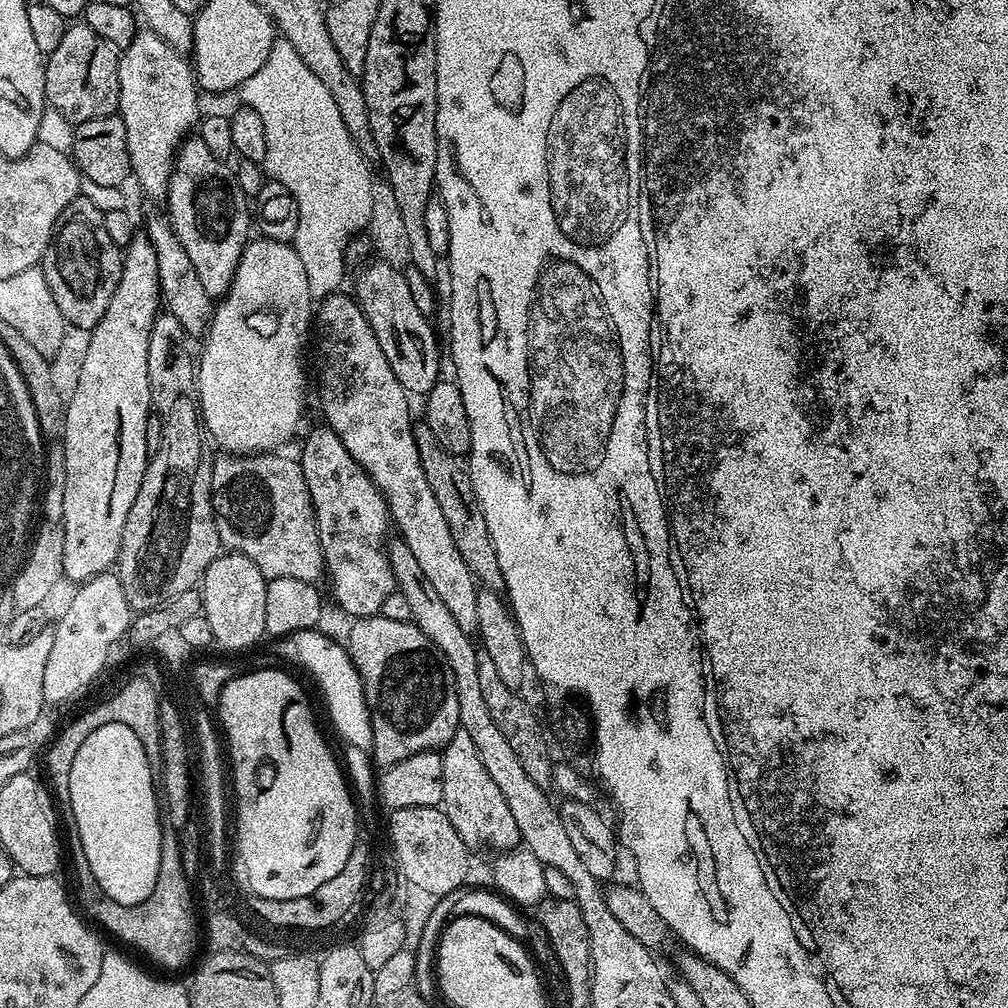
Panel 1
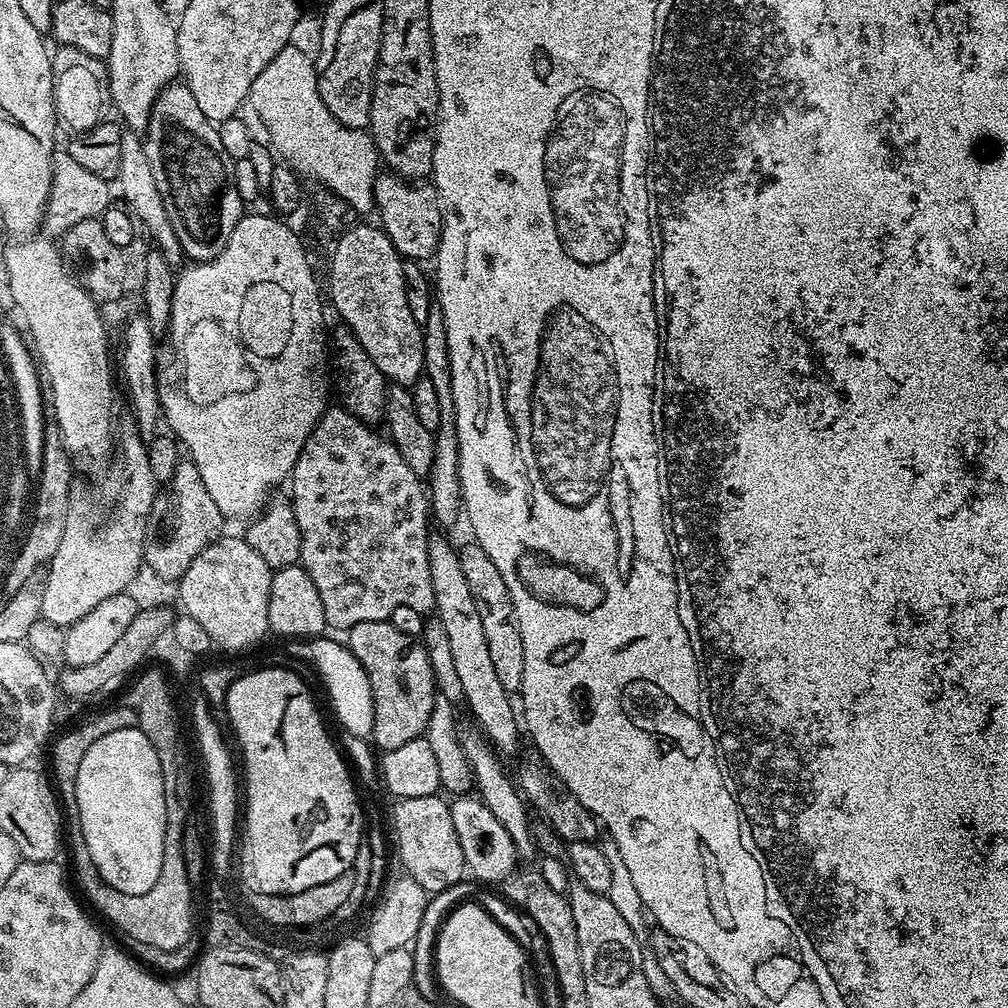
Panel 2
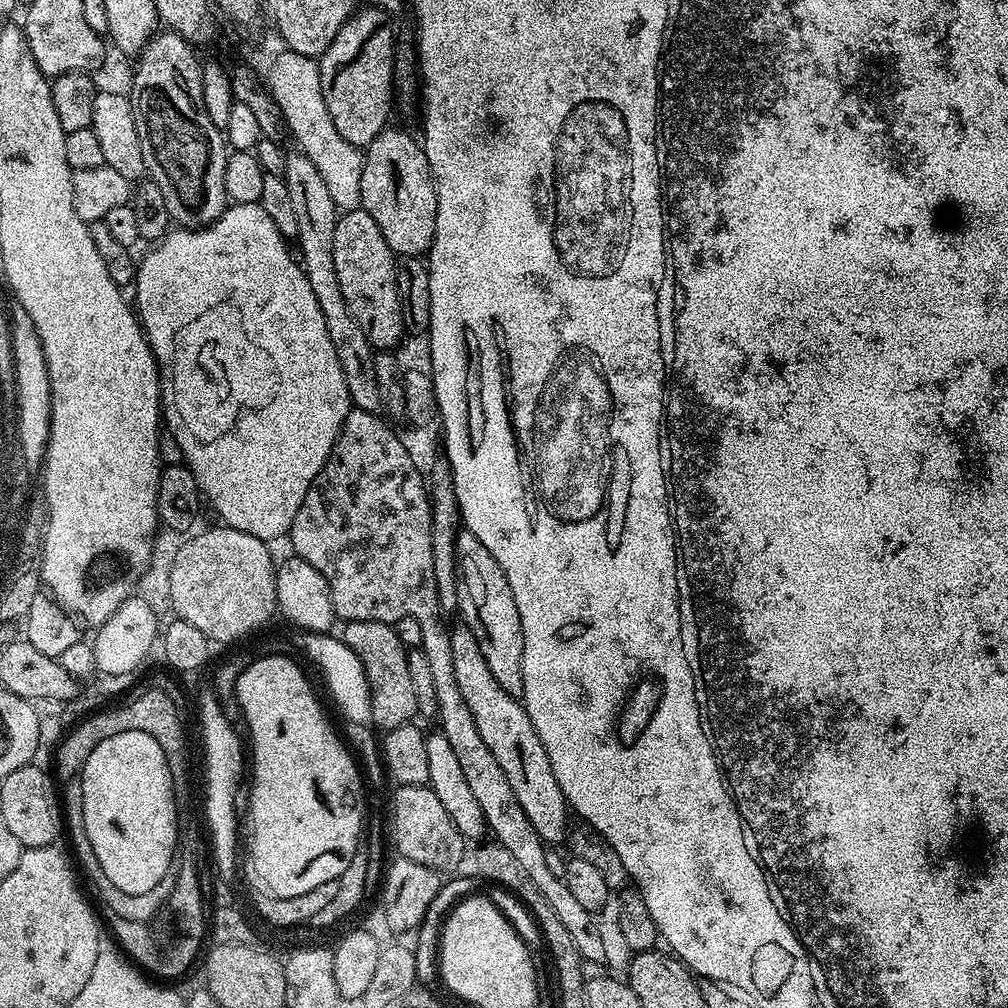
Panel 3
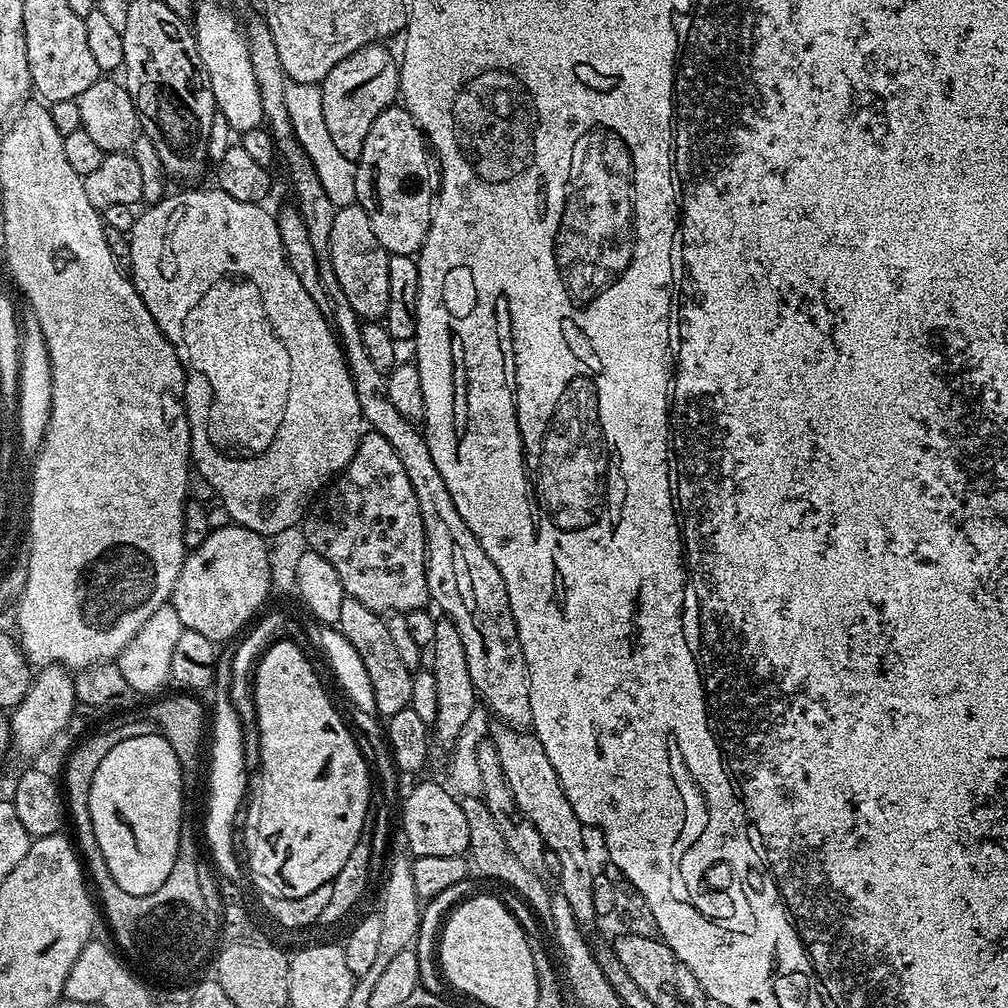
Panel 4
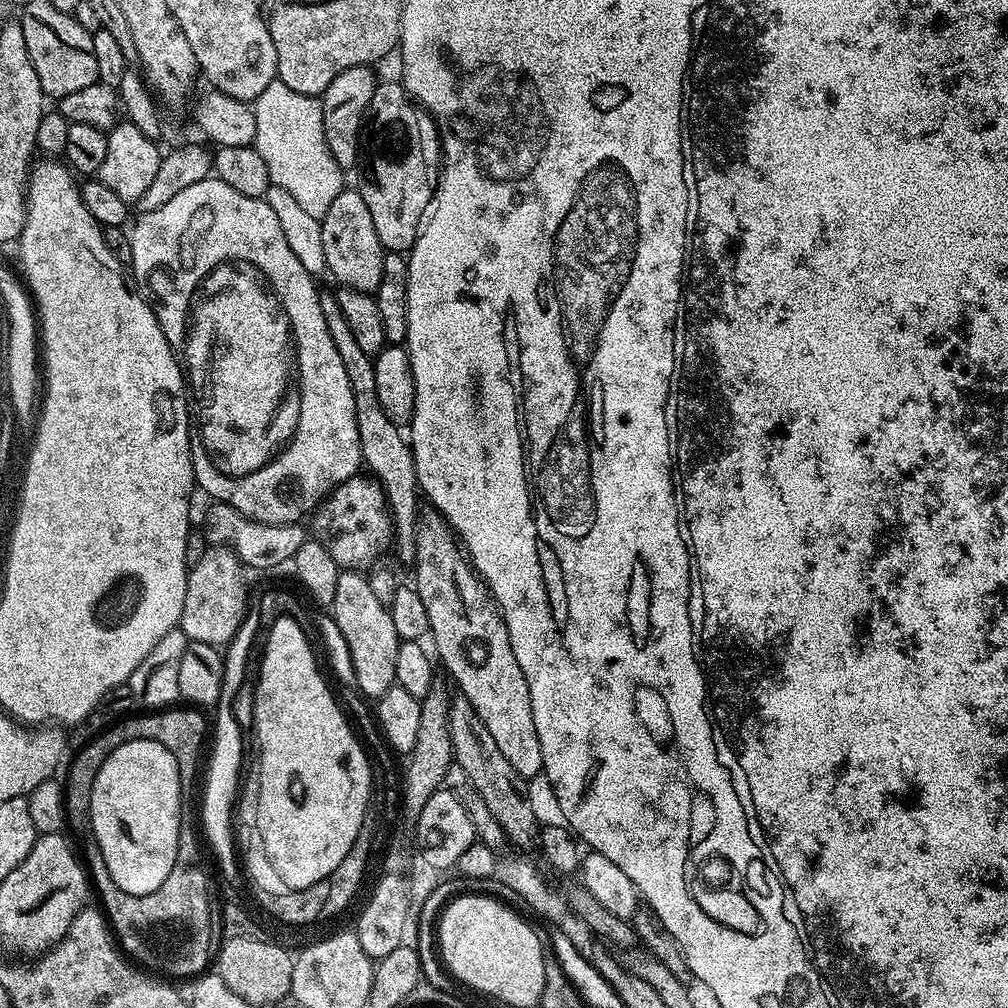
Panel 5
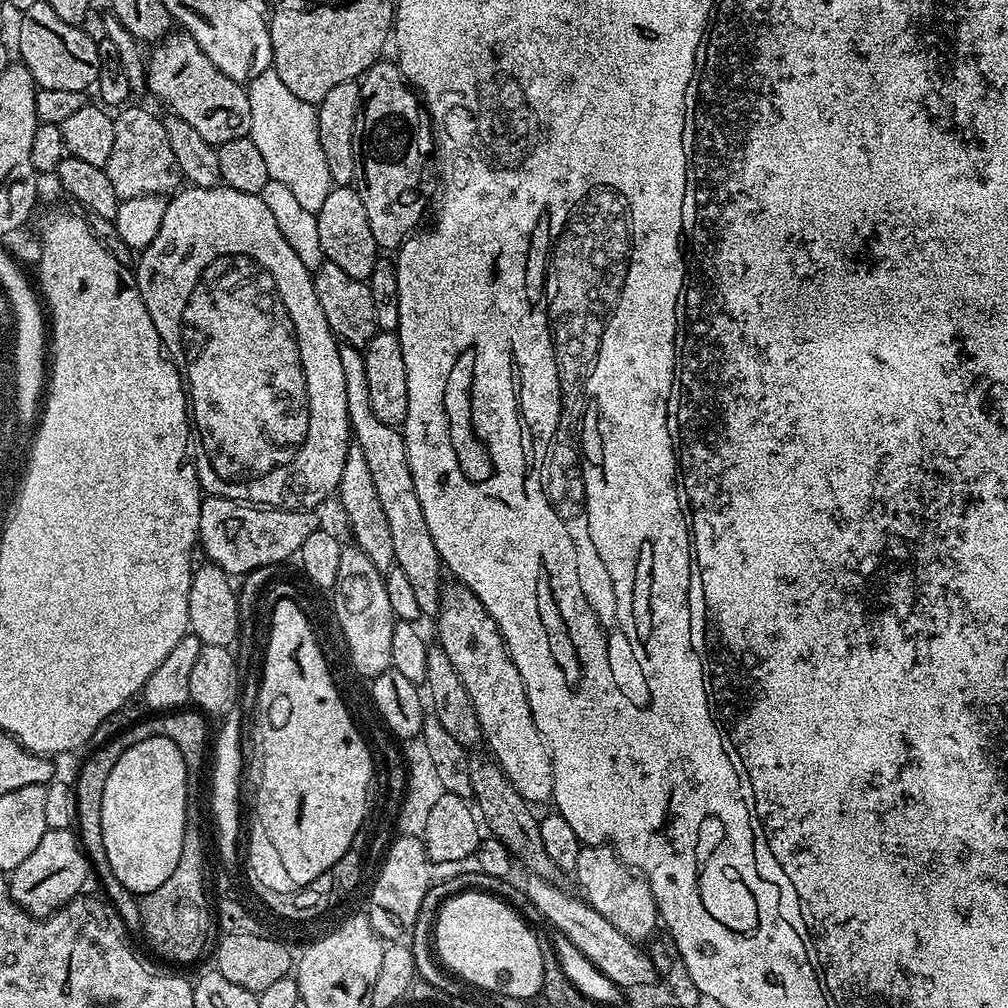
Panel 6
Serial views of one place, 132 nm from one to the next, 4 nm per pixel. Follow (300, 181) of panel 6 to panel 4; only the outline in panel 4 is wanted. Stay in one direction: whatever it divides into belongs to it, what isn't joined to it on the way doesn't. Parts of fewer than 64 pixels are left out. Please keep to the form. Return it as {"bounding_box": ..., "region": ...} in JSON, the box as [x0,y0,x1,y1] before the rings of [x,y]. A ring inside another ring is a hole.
{"bounding_box":[286,81,356,208],"region":[[[291,81],[286,86],[286,114],[292,123],[296,141],[304,147],[304,153],[310,158],[322,188],[330,198],[332,207],[345,208],[356,203],[356,165],[330,138],[326,130],[326,118],[322,118],[322,88],[320,84]]]}

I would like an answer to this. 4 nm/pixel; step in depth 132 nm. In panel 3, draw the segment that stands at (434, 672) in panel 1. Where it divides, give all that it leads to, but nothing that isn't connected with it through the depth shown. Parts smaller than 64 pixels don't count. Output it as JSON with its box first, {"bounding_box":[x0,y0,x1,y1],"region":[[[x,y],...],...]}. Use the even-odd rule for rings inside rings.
{"bounding_box":[343,620,417,730],"region":[[[353,620],[347,621],[343,627],[343,642],[352,648],[365,668],[365,676],[369,682],[369,694],[372,696],[371,723],[380,730],[397,728],[409,723],[417,715],[416,695],[414,694],[414,682],[410,682],[410,670],[408,669],[409,649],[405,648],[398,638],[395,627],[382,622],[354,622]]]}

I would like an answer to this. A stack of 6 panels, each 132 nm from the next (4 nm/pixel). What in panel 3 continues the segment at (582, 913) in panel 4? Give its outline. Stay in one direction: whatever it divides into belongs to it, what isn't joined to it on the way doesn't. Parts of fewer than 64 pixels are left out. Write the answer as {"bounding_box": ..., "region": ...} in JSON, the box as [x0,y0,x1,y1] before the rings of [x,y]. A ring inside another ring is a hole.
{"bounding_box":[450,626,570,845],"region":[[[457,626],[451,629],[450,654],[454,654],[454,682],[458,682],[458,690],[466,706],[470,706],[470,714],[474,714],[474,726],[478,726],[478,734],[482,734],[482,742],[490,746],[490,754],[494,754],[498,766],[502,766],[502,774],[506,774],[514,789],[518,806],[526,810],[530,826],[534,826],[545,845],[563,845],[570,831],[570,805],[554,778],[550,758],[542,746],[542,738],[538,738],[534,730],[534,722],[530,722],[528,711],[517,697],[506,694],[506,690],[498,686],[469,628]]]}

